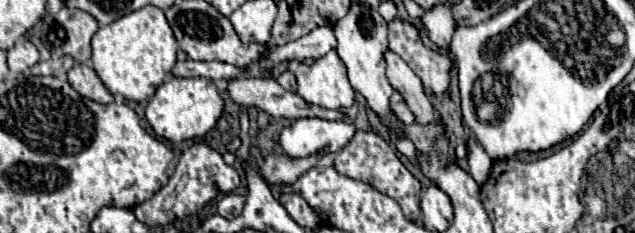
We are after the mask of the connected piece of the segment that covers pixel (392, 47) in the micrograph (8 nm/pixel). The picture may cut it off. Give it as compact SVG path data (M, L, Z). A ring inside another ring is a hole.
M397 17L389 21L389 51L397 53L435 95L447 93L453 61L447 53L427 49L417 25Z

